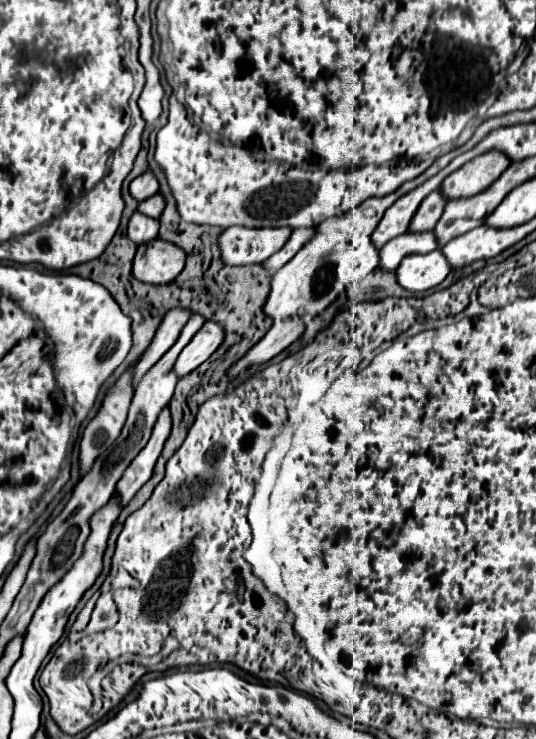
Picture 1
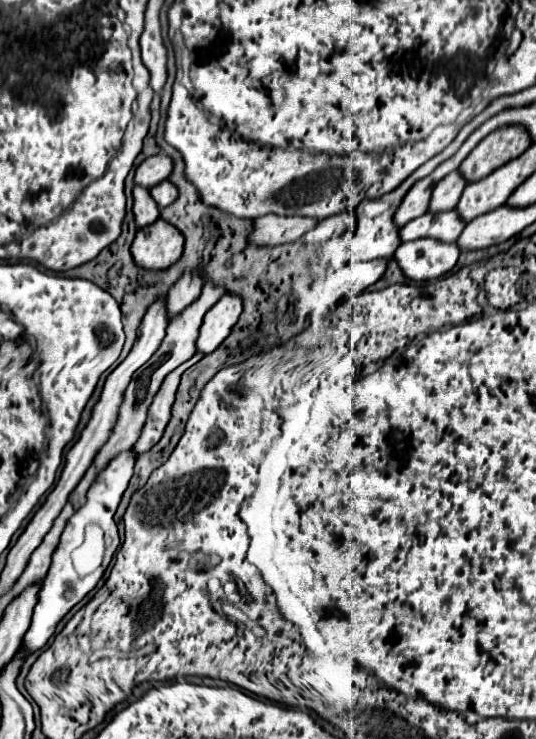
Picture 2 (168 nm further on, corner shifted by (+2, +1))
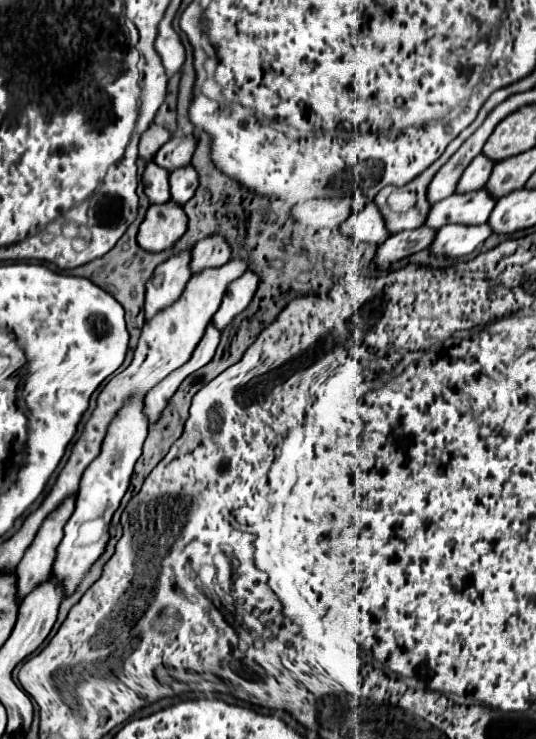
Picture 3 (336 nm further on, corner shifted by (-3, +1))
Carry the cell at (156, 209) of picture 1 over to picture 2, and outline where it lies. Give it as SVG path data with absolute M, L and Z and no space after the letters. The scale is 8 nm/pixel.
M165 179L163 183L157 183L157 187L151 189L151 195L153 195L153 199L157 201L159 207L167 207L169 203L173 203L177 199L179 191L169 179Z

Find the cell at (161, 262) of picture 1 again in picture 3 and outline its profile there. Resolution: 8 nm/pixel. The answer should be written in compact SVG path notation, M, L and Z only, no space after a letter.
M174 201L150 205L138 231L138 245L150 253L166 251L186 233L186 225L186 213L180 205L174 205Z

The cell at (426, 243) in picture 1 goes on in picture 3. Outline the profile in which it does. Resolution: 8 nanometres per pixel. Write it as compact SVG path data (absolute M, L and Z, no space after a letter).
M474 191L466 195L450 195L430 207L424 227L440 229L444 225L482 225L486 223L496 201L484 191Z

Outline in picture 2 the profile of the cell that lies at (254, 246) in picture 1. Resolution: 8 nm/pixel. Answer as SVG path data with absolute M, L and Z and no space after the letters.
M265 215L255 219L255 231L251 233L249 241L257 245L281 245L289 241L297 241L305 231L311 231L319 219L309 217L279 217L279 215Z

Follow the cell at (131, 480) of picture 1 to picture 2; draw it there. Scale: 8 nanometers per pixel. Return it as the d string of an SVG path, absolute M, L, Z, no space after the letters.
M193 355L193 359L185 361L181 367L177 367L177 371L171 371L167 377L165 377L165 383L161 383L157 395L153 397L153 403L149 405L149 415L147 415L147 421L145 421L145 427L135 443L135 453L143 453L143 451L149 451L163 435L165 431L165 425L169 423L169 417L171 417L171 405L175 401L175 391L179 387L179 379L183 375L183 371L187 371L191 365L195 365L197 361L201 361L205 355Z

